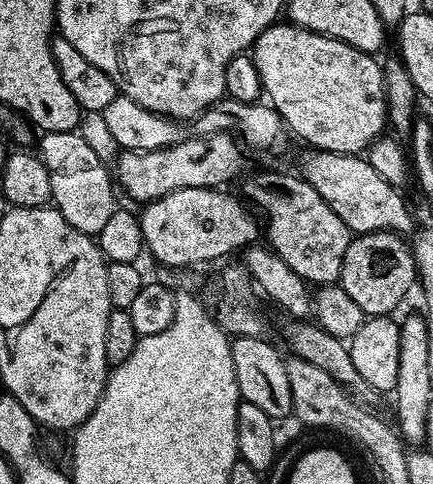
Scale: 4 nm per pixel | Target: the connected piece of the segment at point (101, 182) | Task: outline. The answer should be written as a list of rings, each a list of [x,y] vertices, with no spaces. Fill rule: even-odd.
[[[47,132],[40,140],[39,152],[51,174],[54,207],[57,207],[63,218],[80,233],[92,236],[101,233],[117,206],[113,194],[115,184],[110,169],[108,172],[96,150],[79,132]]]

